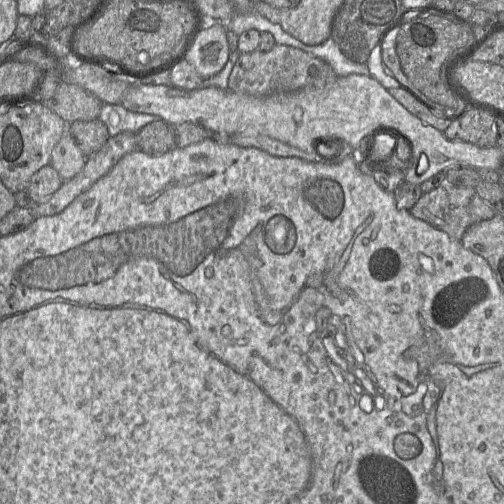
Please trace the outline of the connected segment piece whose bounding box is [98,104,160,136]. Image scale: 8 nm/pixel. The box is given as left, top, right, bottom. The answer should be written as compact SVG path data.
M103 104L98 119L107 126L110 136L124 131L137 133L147 124L160 120L155 115L132 112L121 104Z

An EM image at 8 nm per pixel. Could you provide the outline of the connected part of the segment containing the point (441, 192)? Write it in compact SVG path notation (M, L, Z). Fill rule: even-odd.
M442 185L428 193L423 193L409 211L415 218L447 233L456 241L460 241L464 233L474 224L496 215L494 209L477 194L474 188L450 185Z

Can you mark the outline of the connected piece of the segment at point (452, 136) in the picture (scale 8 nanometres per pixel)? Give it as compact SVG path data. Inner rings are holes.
M470 110L463 117L452 120L444 135L451 141L472 143L481 148L497 145L496 118L486 111Z

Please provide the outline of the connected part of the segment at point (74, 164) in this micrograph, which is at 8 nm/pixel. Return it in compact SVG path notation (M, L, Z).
M65 132L51 153L50 165L58 172L63 181L79 174L85 166L87 157L76 145L74 139Z

